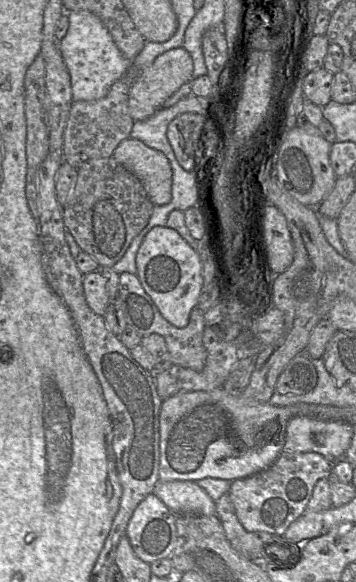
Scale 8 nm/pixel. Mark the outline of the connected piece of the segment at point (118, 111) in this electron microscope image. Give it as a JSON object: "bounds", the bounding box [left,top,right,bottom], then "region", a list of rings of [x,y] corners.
{"bounds":[63,62,141,169],"region":[[[132,62],[125,73],[111,86],[107,95],[96,101],[73,101],[64,131],[63,159],[75,169],[90,159],[107,158],[116,147],[129,138],[134,120],[129,114],[130,89],[141,70]]]}

